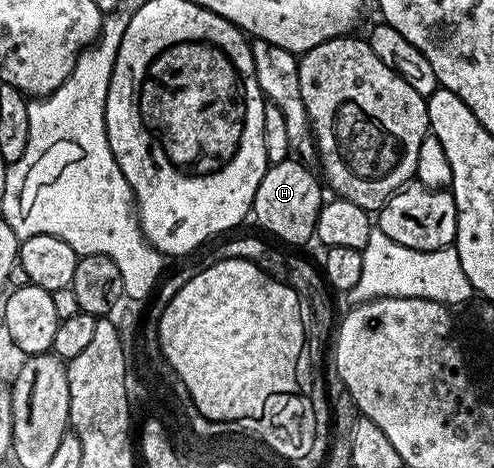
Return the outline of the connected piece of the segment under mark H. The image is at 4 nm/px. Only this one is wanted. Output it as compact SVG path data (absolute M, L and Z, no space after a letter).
M297 158L271 164L267 167L264 178L260 178L260 186L256 190L253 219L258 219L263 233L271 232L276 239L283 240L286 244L306 244L315 239L316 222L324 203L323 185L319 177L314 177L306 168L309 167Z

